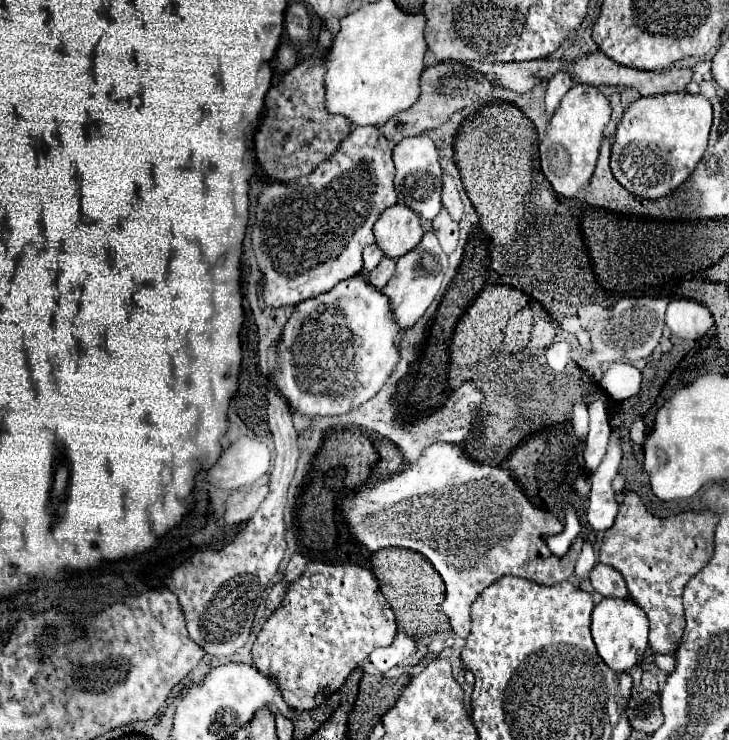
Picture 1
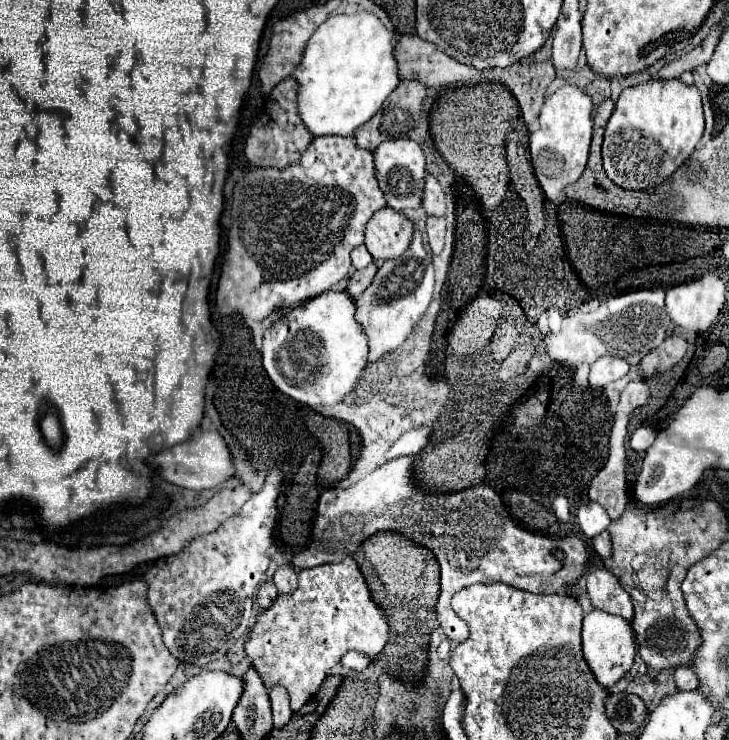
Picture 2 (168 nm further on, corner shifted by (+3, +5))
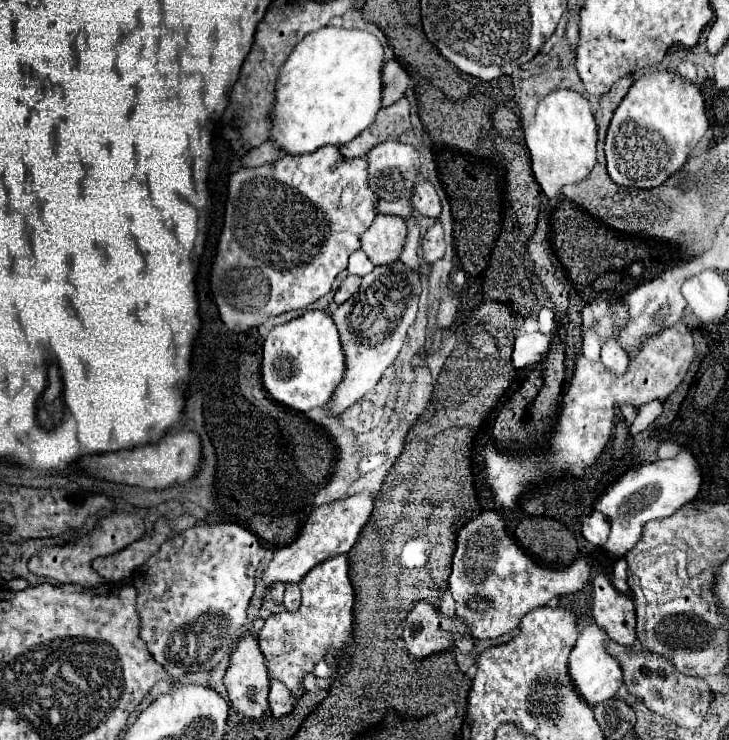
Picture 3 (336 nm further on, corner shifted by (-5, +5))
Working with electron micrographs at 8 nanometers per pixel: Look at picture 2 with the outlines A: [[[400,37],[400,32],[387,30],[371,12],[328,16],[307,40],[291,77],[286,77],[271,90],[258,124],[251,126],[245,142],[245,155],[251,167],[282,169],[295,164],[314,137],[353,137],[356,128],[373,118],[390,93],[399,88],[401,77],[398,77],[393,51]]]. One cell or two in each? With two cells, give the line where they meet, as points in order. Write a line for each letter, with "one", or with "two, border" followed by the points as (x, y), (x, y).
A: two, border (291, 77), (296, 84), (295, 112), (301, 123), (313, 137)

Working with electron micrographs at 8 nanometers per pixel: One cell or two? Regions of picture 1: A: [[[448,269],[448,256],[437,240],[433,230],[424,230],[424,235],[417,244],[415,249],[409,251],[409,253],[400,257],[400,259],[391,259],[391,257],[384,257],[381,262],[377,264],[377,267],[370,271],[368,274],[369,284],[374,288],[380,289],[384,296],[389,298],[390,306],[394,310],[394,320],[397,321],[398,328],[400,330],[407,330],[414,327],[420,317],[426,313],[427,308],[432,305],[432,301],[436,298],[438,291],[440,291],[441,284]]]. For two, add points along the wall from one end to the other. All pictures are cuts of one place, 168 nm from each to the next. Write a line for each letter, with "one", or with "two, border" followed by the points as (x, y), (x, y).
A: two, border (397, 260), (394, 272), (380, 289)

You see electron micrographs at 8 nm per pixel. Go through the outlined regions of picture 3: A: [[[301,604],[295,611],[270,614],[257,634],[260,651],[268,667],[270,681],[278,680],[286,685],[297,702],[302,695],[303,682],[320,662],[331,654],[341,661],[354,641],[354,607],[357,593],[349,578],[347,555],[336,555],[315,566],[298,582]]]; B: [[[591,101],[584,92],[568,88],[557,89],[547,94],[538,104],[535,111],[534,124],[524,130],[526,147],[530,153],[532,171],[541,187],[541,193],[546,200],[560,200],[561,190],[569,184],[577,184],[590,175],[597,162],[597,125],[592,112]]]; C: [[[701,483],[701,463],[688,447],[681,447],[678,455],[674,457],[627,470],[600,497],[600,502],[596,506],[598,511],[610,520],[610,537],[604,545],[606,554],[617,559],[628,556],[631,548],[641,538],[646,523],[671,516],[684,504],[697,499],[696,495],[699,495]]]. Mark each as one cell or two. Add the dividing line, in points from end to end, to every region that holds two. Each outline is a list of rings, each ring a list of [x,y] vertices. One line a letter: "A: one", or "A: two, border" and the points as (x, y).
A: one
B: one
C: one

